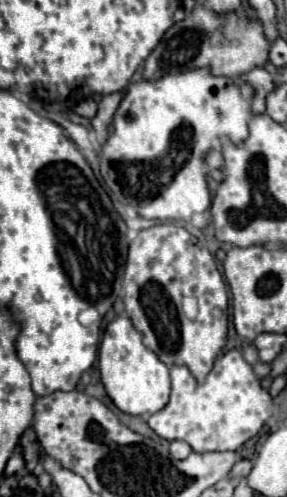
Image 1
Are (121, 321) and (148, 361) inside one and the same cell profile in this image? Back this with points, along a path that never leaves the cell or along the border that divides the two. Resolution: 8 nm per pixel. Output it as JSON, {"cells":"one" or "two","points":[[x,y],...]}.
{"cells":"one","points":[[126,341],[135,355],[140,366]]}

